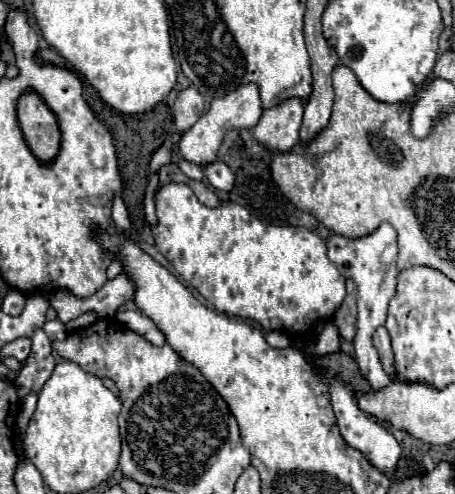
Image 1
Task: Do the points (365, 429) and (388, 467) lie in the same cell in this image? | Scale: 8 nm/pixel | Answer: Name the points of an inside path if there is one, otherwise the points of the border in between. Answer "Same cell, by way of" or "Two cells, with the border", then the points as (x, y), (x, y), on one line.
Same cell, by way of (385, 461)

